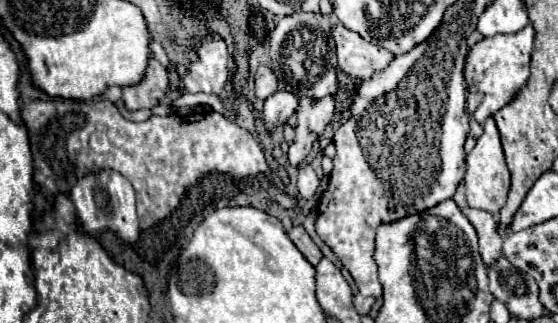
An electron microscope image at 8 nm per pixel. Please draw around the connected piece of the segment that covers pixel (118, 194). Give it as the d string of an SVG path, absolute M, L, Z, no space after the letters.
M98 171L88 173L70 191L70 199L74 201L76 215L88 233L100 233L104 229L116 231L126 243L134 243L140 235L138 219L136 219L136 193L132 189L132 183L120 175L118 171Z

